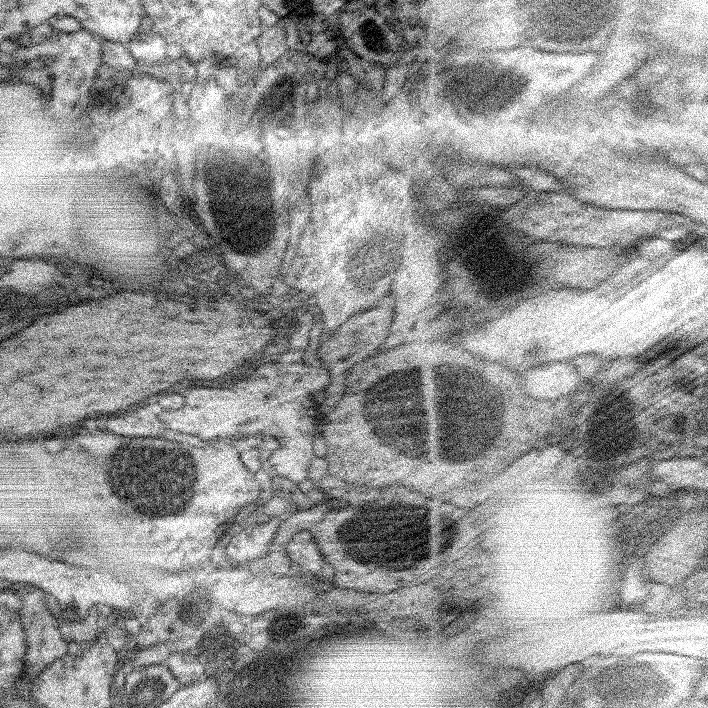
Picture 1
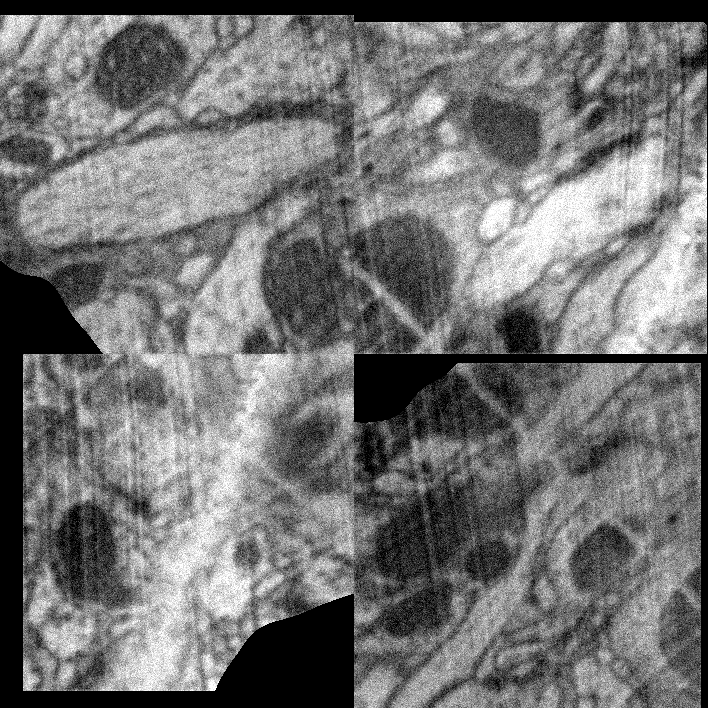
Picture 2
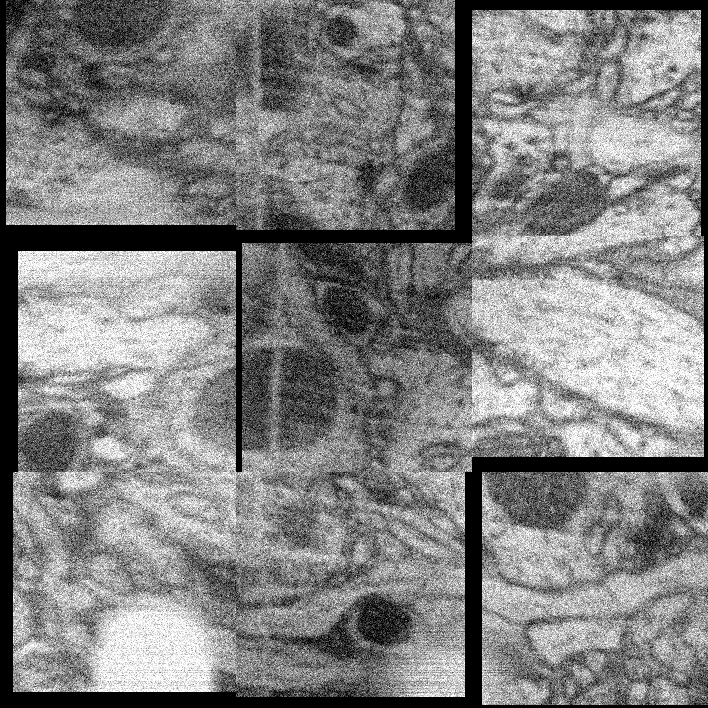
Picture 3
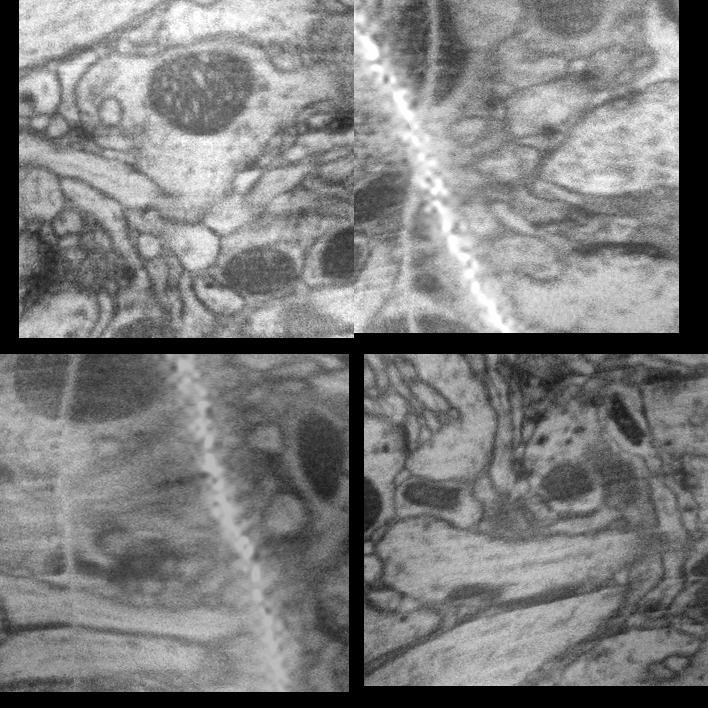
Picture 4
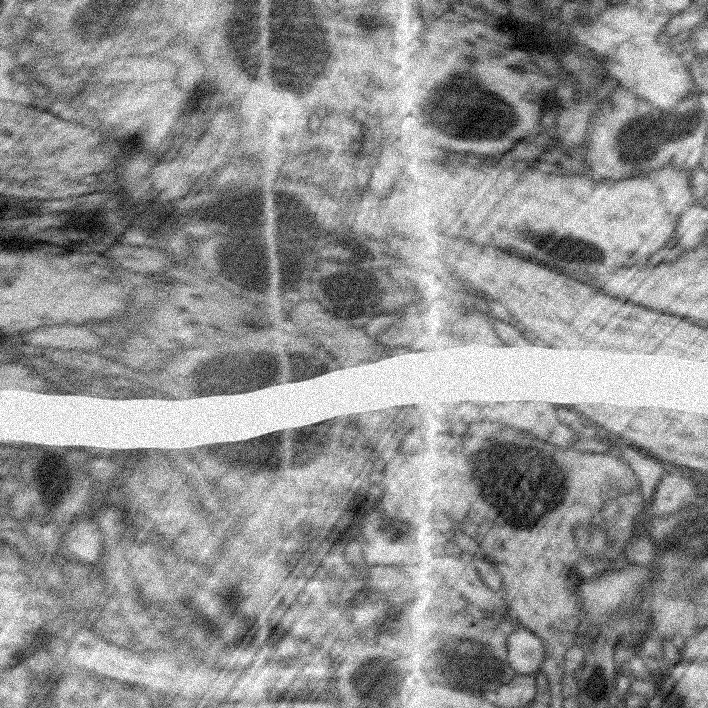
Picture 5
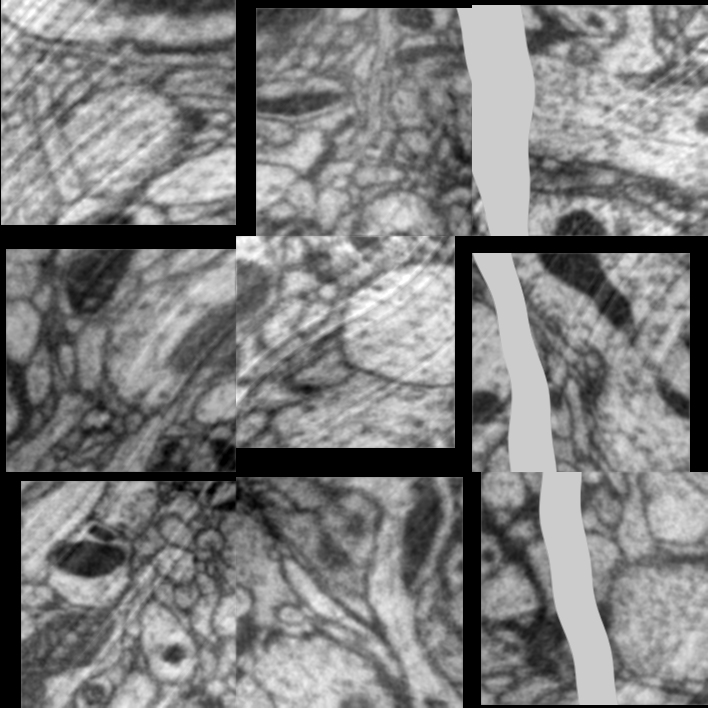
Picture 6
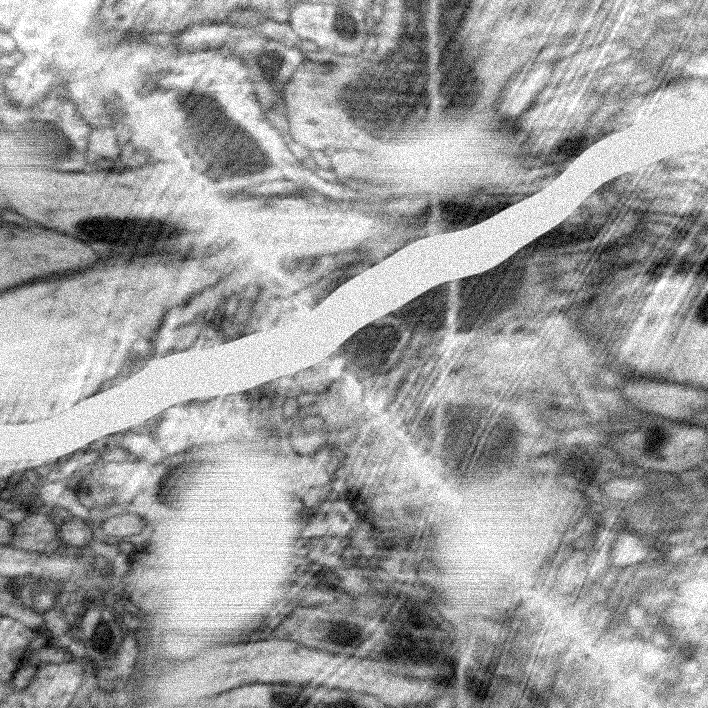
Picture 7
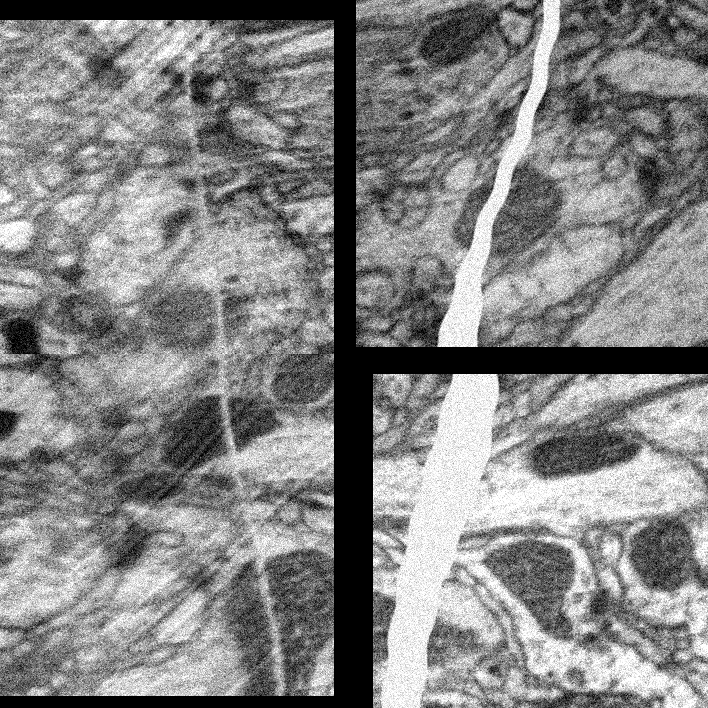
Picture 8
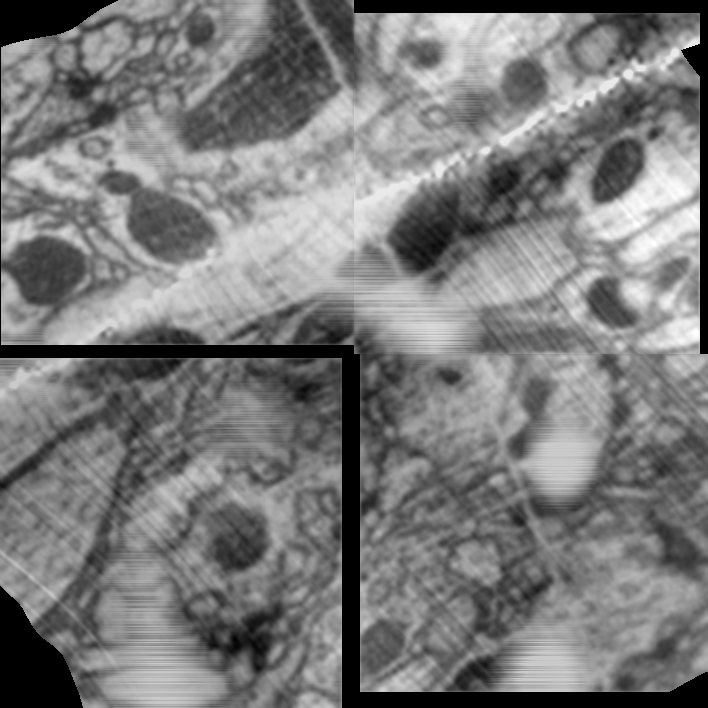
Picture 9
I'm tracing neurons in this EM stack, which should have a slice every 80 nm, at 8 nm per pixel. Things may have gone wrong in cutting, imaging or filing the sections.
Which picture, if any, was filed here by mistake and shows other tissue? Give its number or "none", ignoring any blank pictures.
6

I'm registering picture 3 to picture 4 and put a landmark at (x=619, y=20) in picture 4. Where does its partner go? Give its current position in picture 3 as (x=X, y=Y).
(x=61, y=29)

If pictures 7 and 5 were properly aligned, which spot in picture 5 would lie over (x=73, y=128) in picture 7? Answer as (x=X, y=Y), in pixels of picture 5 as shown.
(x=604, y=120)

